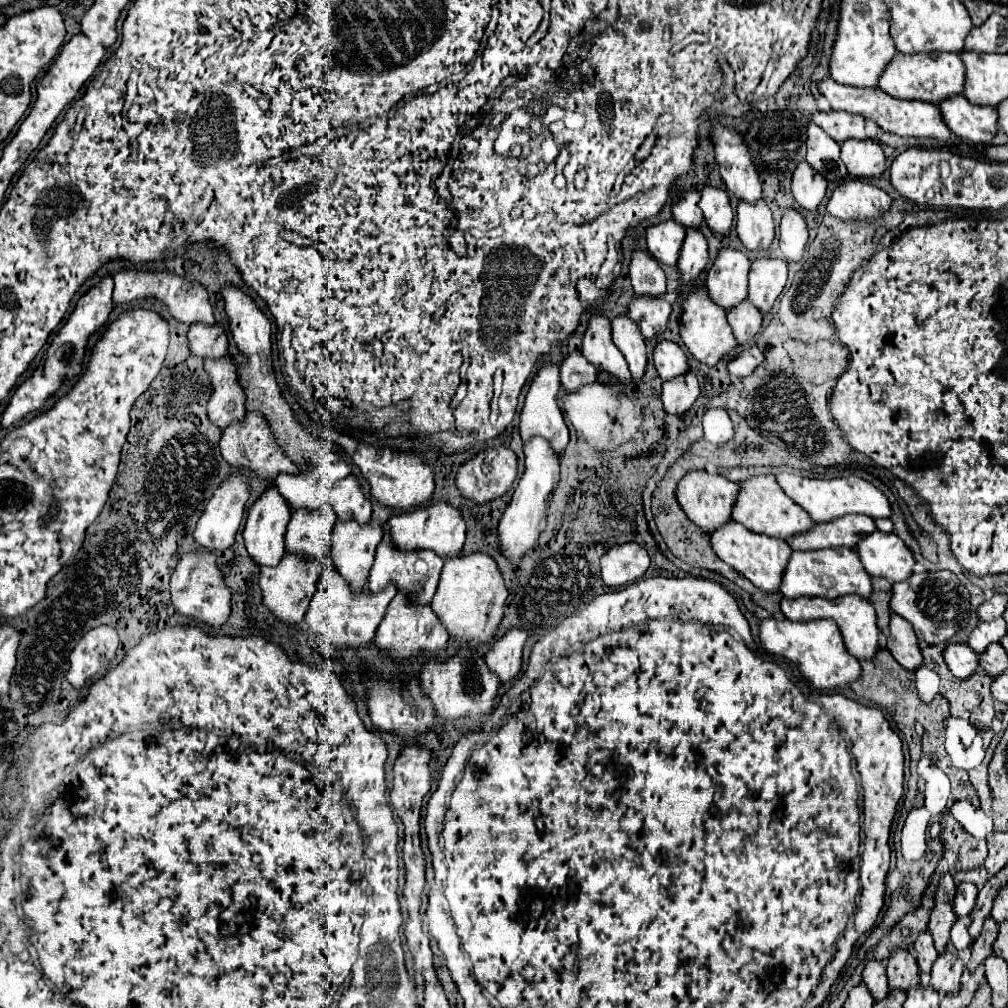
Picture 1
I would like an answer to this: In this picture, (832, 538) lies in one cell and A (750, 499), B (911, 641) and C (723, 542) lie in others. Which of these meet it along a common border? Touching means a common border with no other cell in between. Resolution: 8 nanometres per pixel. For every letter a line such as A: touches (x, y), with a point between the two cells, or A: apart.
A: touches (802, 534)
B: apart
C: touches (789, 545)

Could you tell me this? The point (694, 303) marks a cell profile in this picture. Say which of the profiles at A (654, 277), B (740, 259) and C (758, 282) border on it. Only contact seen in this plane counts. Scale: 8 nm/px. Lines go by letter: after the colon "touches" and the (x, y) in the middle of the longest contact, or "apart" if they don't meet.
A: apart
B: touches (713, 301)
C: apart

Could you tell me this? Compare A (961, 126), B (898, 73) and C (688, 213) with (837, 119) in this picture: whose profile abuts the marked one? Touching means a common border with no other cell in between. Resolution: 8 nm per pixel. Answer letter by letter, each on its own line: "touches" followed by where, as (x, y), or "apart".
A: apart
B: apart
C: apart

